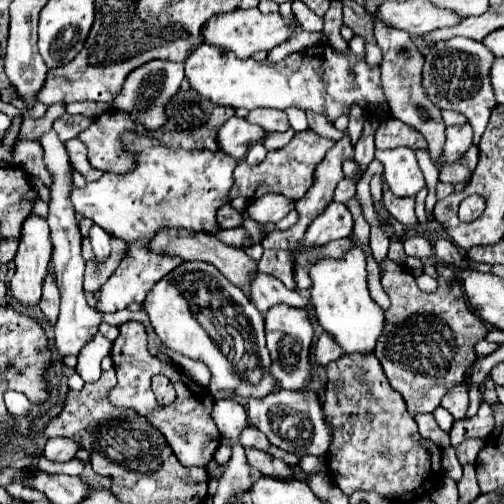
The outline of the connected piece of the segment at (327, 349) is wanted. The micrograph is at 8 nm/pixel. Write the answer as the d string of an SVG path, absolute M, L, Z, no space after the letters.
M323 332L321 338L317 340L317 348L315 348L315 360L319 364L329 364L337 358L341 358L345 352L341 350L341 346L337 346L335 338L329 332Z

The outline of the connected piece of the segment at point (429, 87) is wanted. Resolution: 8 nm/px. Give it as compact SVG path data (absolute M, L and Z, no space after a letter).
M451 38L445 42L435 42L429 46L429 52L425 54L423 64L423 90L429 96L429 100L439 110L455 110L469 118L469 124L473 126L475 138L473 146L479 144L485 126L489 122L491 110L497 106L493 88L491 88L491 66L495 62L495 54L483 46L483 42L475 42L469 38Z

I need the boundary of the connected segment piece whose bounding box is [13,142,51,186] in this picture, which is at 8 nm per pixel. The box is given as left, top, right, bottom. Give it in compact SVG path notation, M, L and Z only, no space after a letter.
M17 142L17 150L13 158L15 164L23 168L27 174L35 174L45 182L45 186L51 186L51 180L47 178L47 170L43 170L43 156L37 142Z

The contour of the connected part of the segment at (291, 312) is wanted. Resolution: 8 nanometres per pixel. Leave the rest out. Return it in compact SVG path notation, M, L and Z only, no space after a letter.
M273 306L265 314L265 332L267 332L267 348L271 352L271 376L279 384L279 390L305 392L313 376L313 366L309 360L313 326L309 322L307 312L295 310L291 306Z

